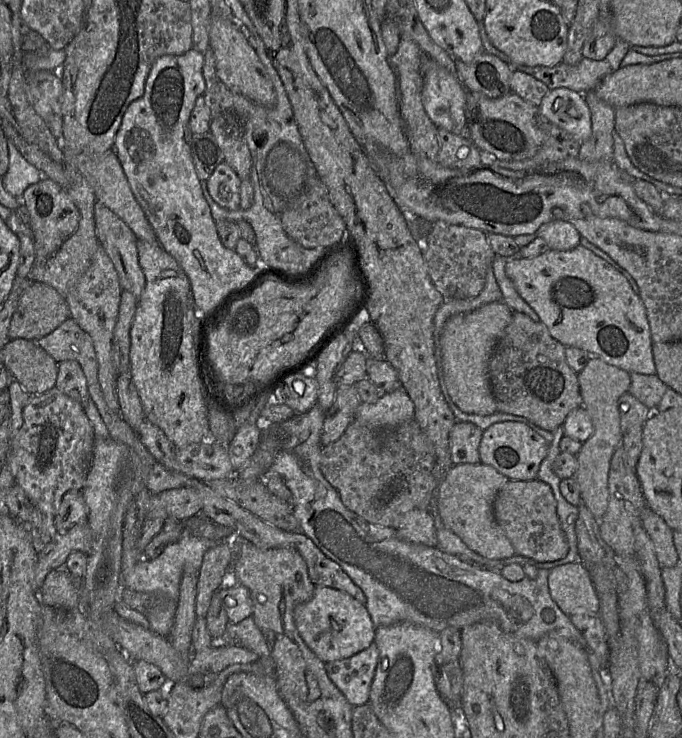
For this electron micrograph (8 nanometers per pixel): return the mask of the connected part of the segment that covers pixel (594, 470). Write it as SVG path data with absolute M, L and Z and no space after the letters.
M592 355L585 368L578 373L582 405L590 415L593 425L591 436L582 443L577 457L574 478L578 484L581 501L589 511L600 519L606 511L609 488L608 477L610 461L616 448L621 444L624 433L620 426L619 398L629 391L630 372L605 362Z

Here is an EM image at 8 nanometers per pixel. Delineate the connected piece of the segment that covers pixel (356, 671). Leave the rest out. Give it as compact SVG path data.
M373 642L349 658L326 662L325 669L347 701L352 706L361 706L369 701L378 659L378 647Z

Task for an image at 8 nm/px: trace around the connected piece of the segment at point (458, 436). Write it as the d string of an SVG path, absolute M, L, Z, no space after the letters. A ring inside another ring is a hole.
M456 422L450 433L451 458L454 465L481 463L479 446L483 430L470 422Z

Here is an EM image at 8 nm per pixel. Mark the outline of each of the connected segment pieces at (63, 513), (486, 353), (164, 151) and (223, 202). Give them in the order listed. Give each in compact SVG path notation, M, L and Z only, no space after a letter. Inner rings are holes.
M70 490L62 498L58 512L54 515L57 533L66 533L78 523L86 521L88 507L84 501L82 490Z
M503 301L451 316L444 325L440 345L445 384L452 400L464 412L477 415L496 413L489 364L495 347L512 321L513 310Z
M192 48L182 55L157 58L146 78L143 94L126 109L113 145L131 191L160 245L176 259L190 280L194 305L200 314L198 319L201 323L213 319L227 297L244 289L259 270L249 266L235 250L222 244L192 161L192 134L188 122L197 97L205 91L203 63L204 54Z
M223 161L207 180L207 186L210 195L219 206L237 210L240 208L240 182L237 173Z

